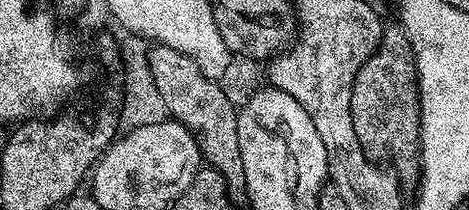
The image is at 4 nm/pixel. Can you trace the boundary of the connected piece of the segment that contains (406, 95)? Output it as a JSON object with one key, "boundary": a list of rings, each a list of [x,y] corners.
{"boundary":[[[388,26],[379,48],[365,61],[351,90],[353,133],[372,161],[391,159],[390,166],[404,188],[419,182],[419,78],[415,76],[415,55],[402,26]]]}

